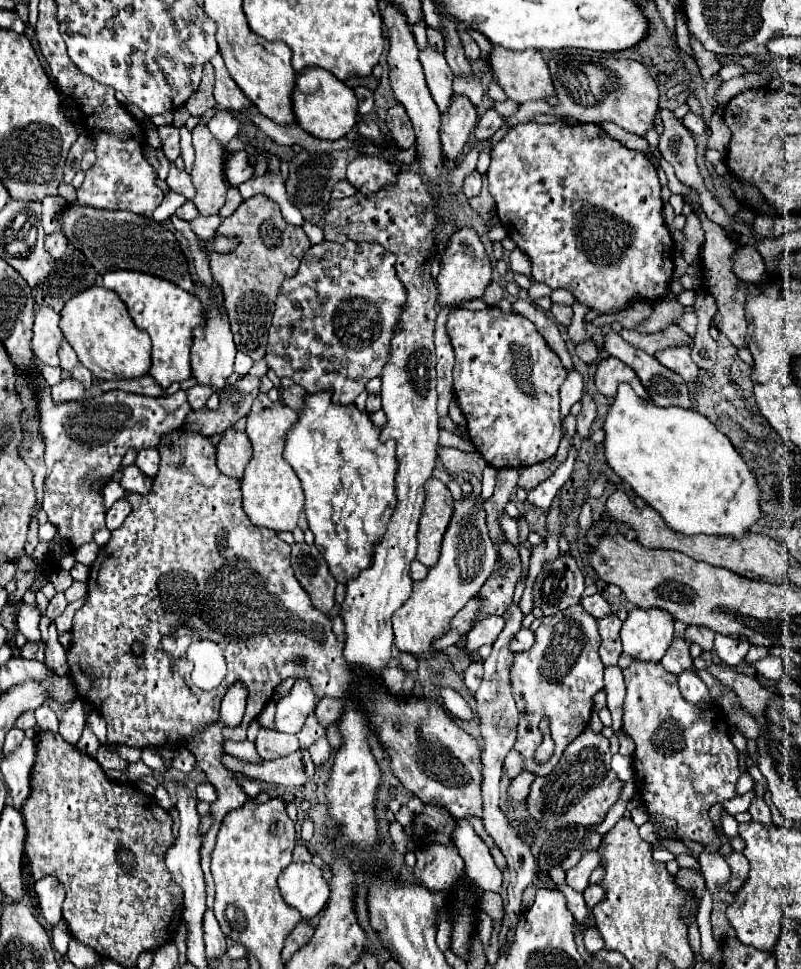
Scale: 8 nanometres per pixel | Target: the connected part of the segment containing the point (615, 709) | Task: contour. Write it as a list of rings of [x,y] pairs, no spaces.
[[[605,667],[605,687],[607,691],[607,709],[613,715],[613,731],[621,729],[621,709],[623,709],[623,697],[625,697],[625,683],[623,683],[623,673],[621,669],[615,667]]]

